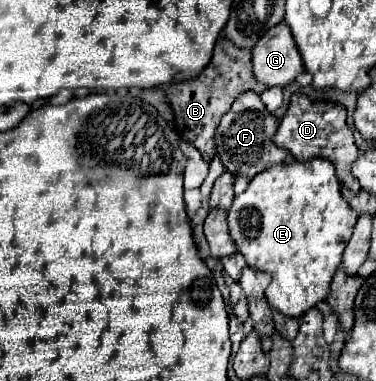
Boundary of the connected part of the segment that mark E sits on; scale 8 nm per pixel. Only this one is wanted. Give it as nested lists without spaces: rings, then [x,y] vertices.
[[[313,158],[309,162],[275,164],[255,176],[247,190],[235,196],[231,208],[227,210],[227,224],[231,238],[247,260],[247,266],[255,270],[269,272],[273,276],[265,290],[265,298],[271,308],[285,316],[301,316],[329,296],[329,284],[335,270],[341,264],[341,254],[353,234],[357,214],[341,196],[341,184],[335,174],[335,166],[325,158]]]

